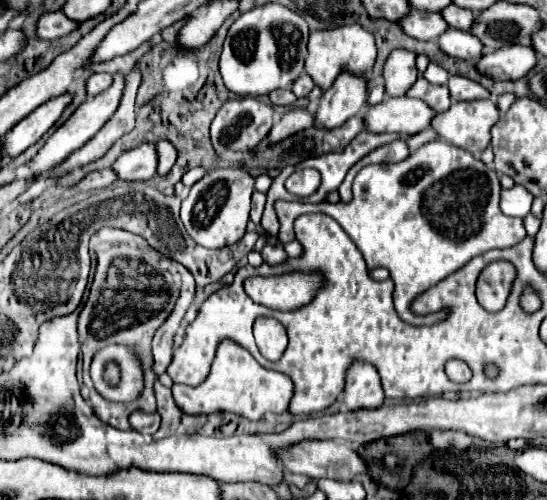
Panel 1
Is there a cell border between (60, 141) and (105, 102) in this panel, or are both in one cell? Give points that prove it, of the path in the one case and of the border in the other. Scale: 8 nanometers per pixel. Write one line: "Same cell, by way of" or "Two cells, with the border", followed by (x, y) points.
Same cell, by way of (88, 131)

